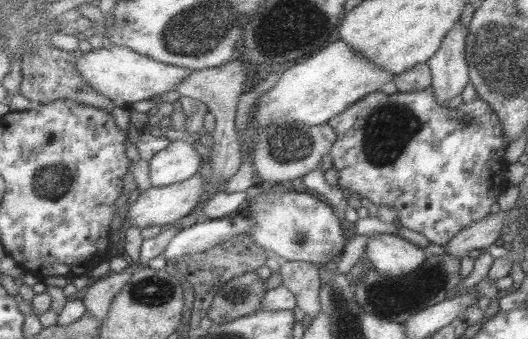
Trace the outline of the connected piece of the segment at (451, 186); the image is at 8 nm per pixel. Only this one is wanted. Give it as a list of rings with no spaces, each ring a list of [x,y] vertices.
[[[431,85],[418,91],[395,92],[393,94],[383,94],[383,92],[375,90],[350,104],[337,116],[329,118],[326,123],[331,126],[336,134],[335,142],[330,146],[328,153],[331,157],[331,167],[338,173],[337,186],[339,189],[349,189],[362,198],[367,198],[375,207],[381,204],[389,206],[396,212],[397,224],[411,231],[423,234],[431,244],[445,247],[445,244],[459,230],[470,226],[473,222],[486,218],[491,213],[491,205],[497,203],[498,197],[505,193],[506,189],[510,186],[507,179],[505,179],[505,169],[508,164],[505,162],[503,154],[508,144],[505,141],[505,137],[503,137],[503,133],[501,133],[501,123],[499,123],[493,109],[479,97],[470,102],[462,102],[455,108],[449,108],[447,105],[439,105],[435,101]]]

